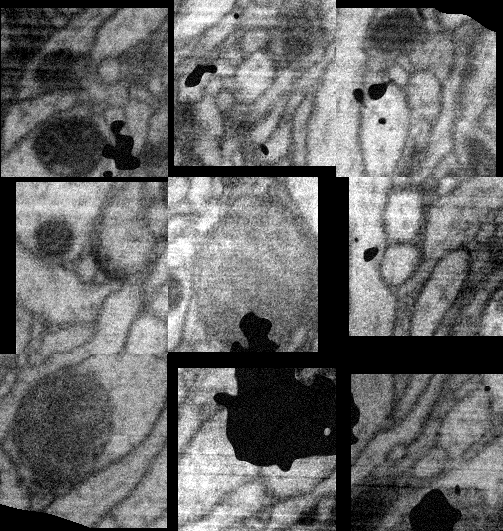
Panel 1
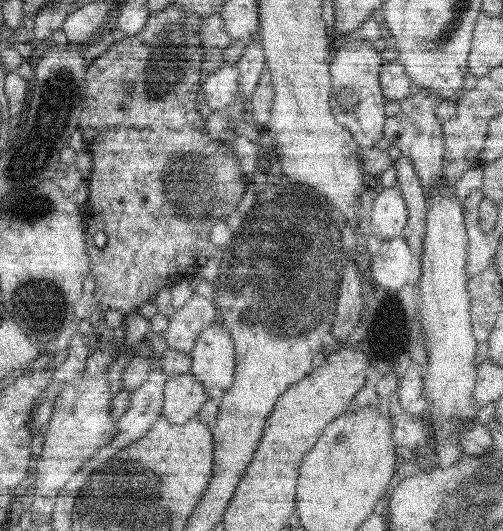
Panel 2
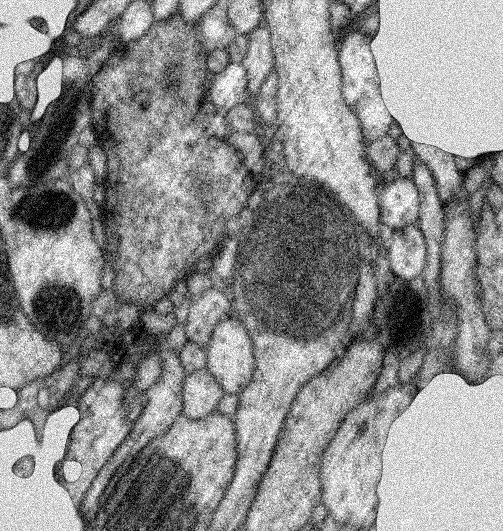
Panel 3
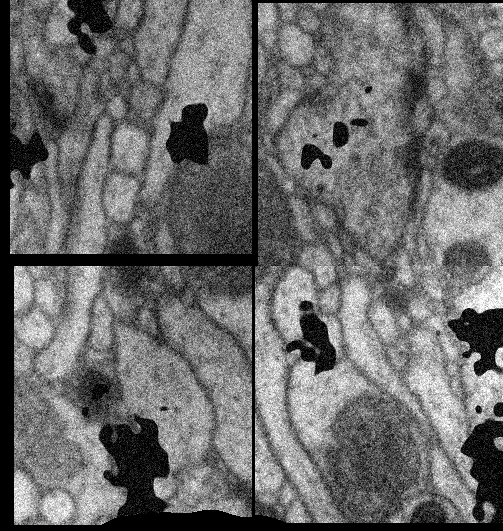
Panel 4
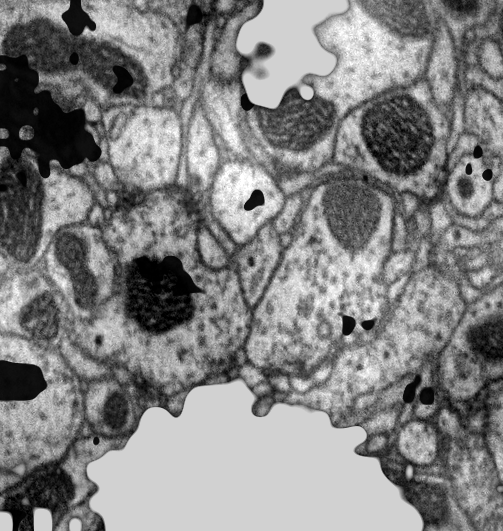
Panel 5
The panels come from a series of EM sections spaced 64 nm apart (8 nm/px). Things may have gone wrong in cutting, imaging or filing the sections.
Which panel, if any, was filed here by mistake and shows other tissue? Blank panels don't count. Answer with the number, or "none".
5

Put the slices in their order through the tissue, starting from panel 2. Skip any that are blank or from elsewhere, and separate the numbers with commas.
2, 3, 4, 1

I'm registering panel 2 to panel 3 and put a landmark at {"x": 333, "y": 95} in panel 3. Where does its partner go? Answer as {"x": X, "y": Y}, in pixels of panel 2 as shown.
{"x": 323, "y": 104}

